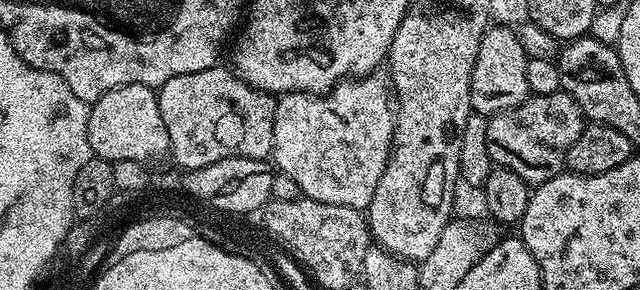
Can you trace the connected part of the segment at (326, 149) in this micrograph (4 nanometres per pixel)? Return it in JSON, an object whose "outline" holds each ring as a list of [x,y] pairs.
{"outline":[[[383,73],[348,77],[322,95],[310,95],[304,91],[280,95],[276,98],[273,113],[271,155],[274,166],[282,174],[293,177],[306,198],[363,211],[373,201],[377,181],[381,181],[381,173],[385,173],[385,165],[391,156],[396,110],[391,84]]]}

